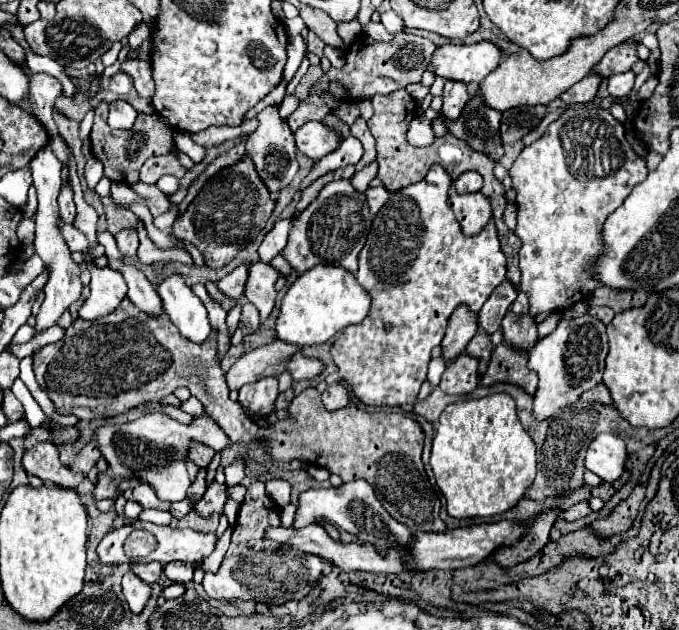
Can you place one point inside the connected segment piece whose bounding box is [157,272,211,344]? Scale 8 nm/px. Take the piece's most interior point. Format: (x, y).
(185, 310)

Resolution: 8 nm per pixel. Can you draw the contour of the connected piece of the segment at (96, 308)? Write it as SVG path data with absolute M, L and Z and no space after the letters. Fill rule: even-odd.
M84 253L84 257L87 270L91 272L91 282L89 282L91 294L85 300L85 304L79 308L79 316L89 320L89 312L99 312L97 316L113 312L125 298L127 288L125 288L125 278L119 272L111 270L109 266L99 268L87 253Z

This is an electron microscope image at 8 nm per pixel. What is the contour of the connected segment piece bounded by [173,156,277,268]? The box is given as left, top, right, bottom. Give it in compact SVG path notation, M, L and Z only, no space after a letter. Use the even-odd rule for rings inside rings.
M243 156L239 162L219 170L205 182L189 208L177 214L177 220L173 222L173 234L195 244L205 256L207 266L223 268L265 228L275 210L275 204L277 202L257 174L253 160ZM219 220L223 220L221 226Z

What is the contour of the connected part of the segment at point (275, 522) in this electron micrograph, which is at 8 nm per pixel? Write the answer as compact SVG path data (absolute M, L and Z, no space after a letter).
M253 480L247 488L245 500L239 506L239 516L235 522L231 546L219 566L219 570L205 572L203 588L209 598L215 600L255 600L265 604L283 604L287 600L301 600L311 592L315 578L309 572L307 556L295 556L295 552L285 552L277 542L265 540L263 530L267 526L280 526L277 504L265 494L261 480Z

